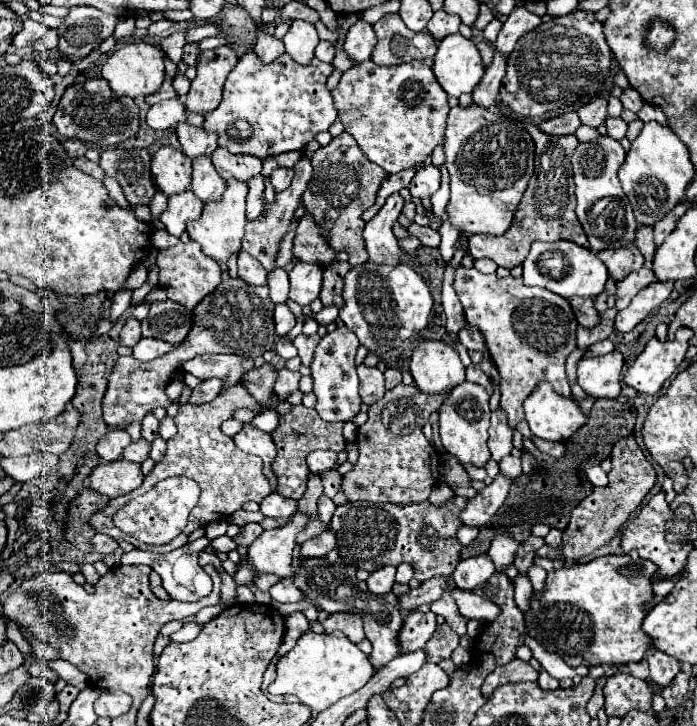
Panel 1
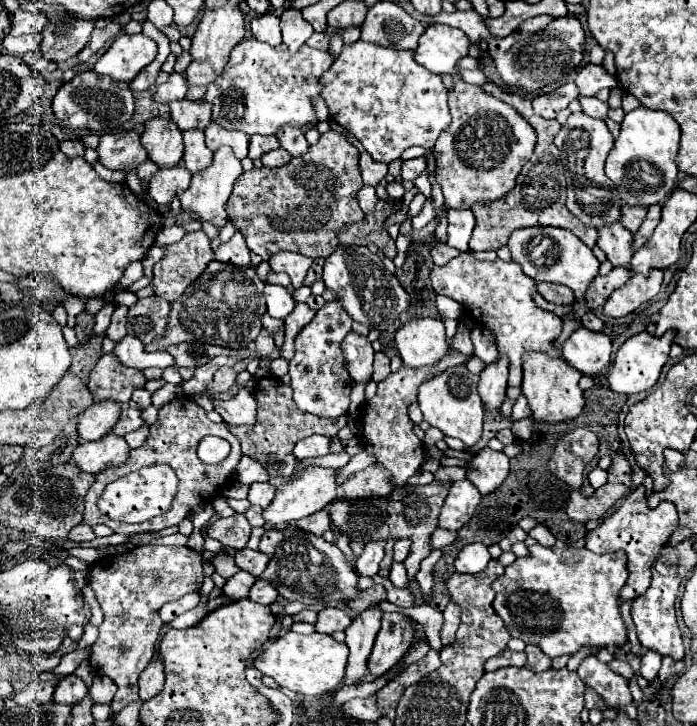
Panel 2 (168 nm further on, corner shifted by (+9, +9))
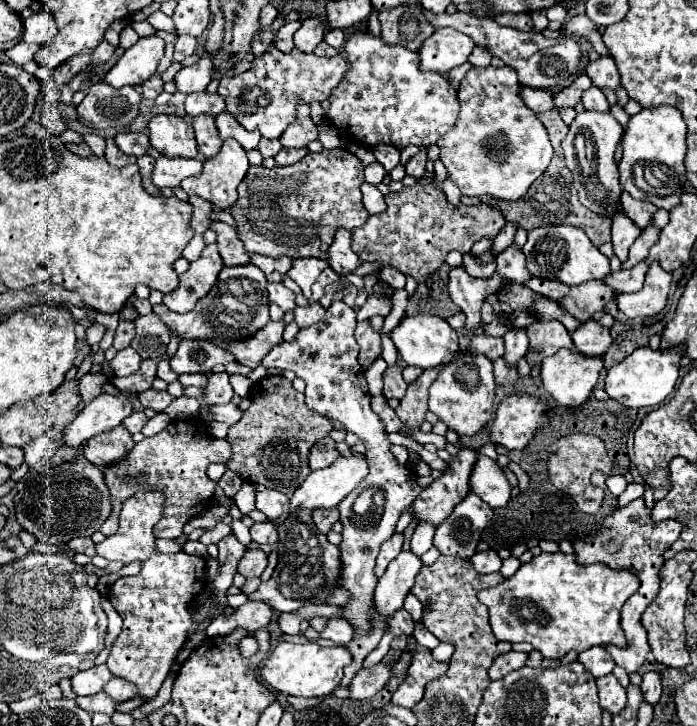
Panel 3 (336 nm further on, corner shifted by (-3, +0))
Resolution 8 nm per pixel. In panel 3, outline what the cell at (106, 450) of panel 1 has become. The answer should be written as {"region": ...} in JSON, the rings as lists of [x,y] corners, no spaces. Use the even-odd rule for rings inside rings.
{"region":[[[98,394],[84,410],[70,422],[68,430],[64,430],[62,444],[64,446],[82,446],[88,438],[108,432],[132,412],[132,402],[124,394]]]}

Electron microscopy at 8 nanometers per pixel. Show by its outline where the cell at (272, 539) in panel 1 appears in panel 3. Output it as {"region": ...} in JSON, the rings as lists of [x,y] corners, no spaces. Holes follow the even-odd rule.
{"region":[[[338,456],[328,468],[314,470],[308,474],[304,484],[294,492],[290,512],[298,506],[314,508],[336,508],[368,474],[368,464],[360,456]]]}

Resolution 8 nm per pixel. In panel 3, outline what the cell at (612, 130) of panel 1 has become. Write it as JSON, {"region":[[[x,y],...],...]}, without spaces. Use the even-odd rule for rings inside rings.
{"region":[[[590,86],[590,90],[586,90],[582,94],[582,104],[584,104],[586,110],[598,110],[598,112],[608,112],[610,110],[610,104],[608,104],[606,96],[596,86]]]}

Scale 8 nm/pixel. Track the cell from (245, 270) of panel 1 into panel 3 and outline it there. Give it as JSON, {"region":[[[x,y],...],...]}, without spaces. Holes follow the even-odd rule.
{"region":[[[212,222],[210,230],[216,232],[216,244],[218,244],[218,252],[224,260],[226,266],[242,266],[248,264],[248,252],[242,244],[242,240],[236,236],[236,230],[230,224],[224,222]]]}

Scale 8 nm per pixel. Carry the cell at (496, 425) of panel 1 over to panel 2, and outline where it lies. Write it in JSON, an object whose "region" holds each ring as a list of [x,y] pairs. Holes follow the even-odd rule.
{"region":[[[498,357],[494,363],[486,365],[480,373],[478,393],[490,413],[498,413],[506,399],[506,379],[508,379],[508,357]]]}

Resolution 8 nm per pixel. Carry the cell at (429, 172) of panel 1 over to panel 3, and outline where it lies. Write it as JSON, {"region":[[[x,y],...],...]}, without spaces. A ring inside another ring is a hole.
{"region":[[[420,150],[418,154],[414,154],[408,162],[406,162],[406,174],[414,176],[414,178],[420,178],[420,174],[424,174],[426,170],[426,150]]]}

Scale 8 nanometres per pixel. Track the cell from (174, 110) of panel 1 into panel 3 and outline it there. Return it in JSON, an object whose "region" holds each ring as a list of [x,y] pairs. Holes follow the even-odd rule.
{"region":[[[200,56],[200,60],[192,66],[186,66],[182,68],[174,82],[176,82],[176,90],[178,92],[184,92],[184,94],[192,94],[192,92],[202,92],[206,90],[206,86],[210,84],[212,80],[212,72],[214,72],[214,66],[212,66],[212,60],[210,56]]]}

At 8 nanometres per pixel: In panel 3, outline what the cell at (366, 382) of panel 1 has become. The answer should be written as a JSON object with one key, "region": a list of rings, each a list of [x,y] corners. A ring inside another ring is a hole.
{"region":[[[370,320],[358,322],[354,330],[356,342],[360,346],[360,364],[364,368],[370,368],[370,364],[380,356],[382,346],[380,346],[380,332],[372,328]]]}

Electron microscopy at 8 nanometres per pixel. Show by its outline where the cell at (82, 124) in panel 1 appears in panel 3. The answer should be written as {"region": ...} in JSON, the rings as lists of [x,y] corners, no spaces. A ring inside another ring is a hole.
{"region":[[[96,82],[76,110],[80,122],[90,128],[122,130],[136,118],[140,100],[142,96],[132,86],[112,88],[106,82]]]}

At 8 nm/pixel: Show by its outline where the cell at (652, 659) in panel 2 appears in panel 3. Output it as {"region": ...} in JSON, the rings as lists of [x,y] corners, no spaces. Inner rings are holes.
{"region":[[[646,672],[646,674],[642,676],[640,690],[642,690],[642,694],[644,694],[644,702],[648,702],[648,704],[656,704],[658,698],[660,698],[660,692],[662,692],[660,676],[658,676],[656,672]]]}

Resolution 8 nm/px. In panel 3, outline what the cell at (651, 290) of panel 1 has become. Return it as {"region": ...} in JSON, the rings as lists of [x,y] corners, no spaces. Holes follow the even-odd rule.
{"region":[[[658,262],[650,264],[650,270],[646,274],[644,288],[634,294],[620,294],[618,296],[618,308],[628,318],[638,316],[656,316],[664,306],[670,290],[672,276],[660,268]]]}

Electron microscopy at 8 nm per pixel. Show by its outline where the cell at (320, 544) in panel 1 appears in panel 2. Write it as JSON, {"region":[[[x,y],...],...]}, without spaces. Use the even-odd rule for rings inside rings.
{"region":[[[322,509],[320,513],[312,513],[312,515],[296,521],[296,527],[298,527],[298,529],[304,529],[304,531],[316,535],[316,537],[322,537],[322,535],[330,529],[330,517],[328,517],[328,513]]]}

